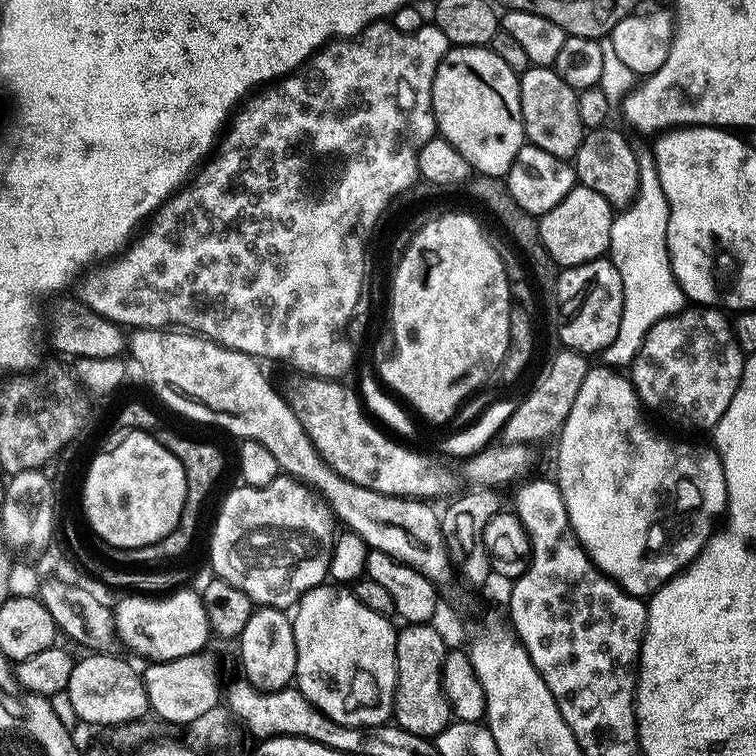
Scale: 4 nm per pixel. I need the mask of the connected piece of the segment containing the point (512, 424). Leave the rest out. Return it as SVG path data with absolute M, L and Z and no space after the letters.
M561 349L550 362L548 372L537 382L536 388L516 405L516 410L501 431L503 441L508 444L539 444L548 438L553 439L569 417L578 389L588 373L590 362L580 352Z

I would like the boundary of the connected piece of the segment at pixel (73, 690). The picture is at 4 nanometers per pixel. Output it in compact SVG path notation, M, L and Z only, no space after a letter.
M84 654L76 660L66 689L68 704L80 720L88 724L101 724L108 728L111 724L128 724L149 715L148 699L144 689L144 677L135 672L126 661L112 654Z

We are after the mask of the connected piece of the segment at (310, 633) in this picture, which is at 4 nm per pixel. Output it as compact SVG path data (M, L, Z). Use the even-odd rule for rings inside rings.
M323 582L301 597L291 622L296 647L294 684L316 709L347 728L377 728L393 719L397 629L389 617L362 606L347 587Z

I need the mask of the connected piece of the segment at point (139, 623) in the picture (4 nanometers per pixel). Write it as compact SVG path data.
M173 590L167 594L124 594L117 604L114 604L114 619L116 622L116 636L134 652L145 656L145 661L173 660L174 658L186 658L196 652L204 652L207 649L208 615L204 605L203 595L199 591L184 592L185 590Z

